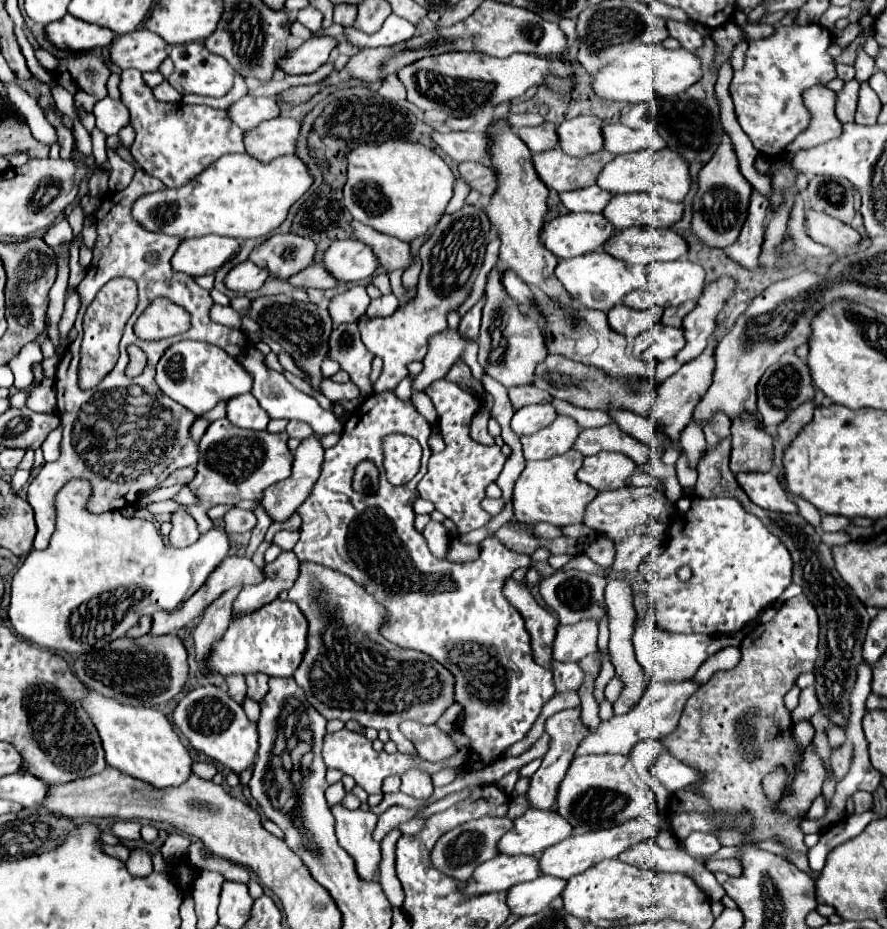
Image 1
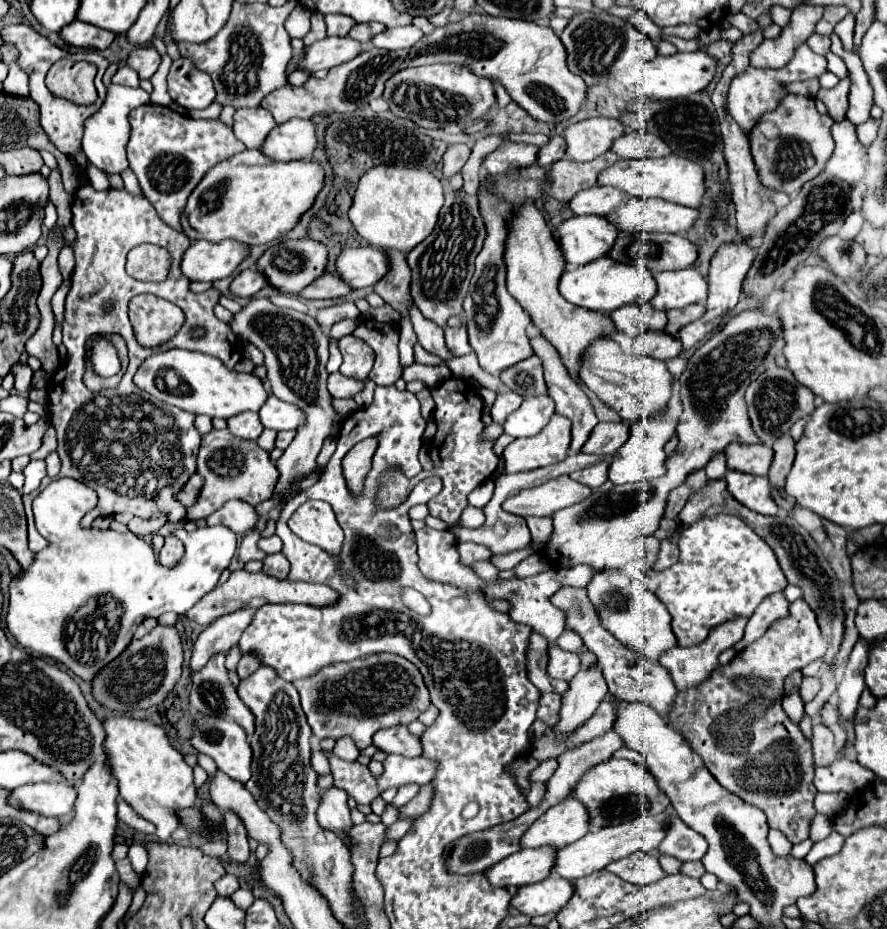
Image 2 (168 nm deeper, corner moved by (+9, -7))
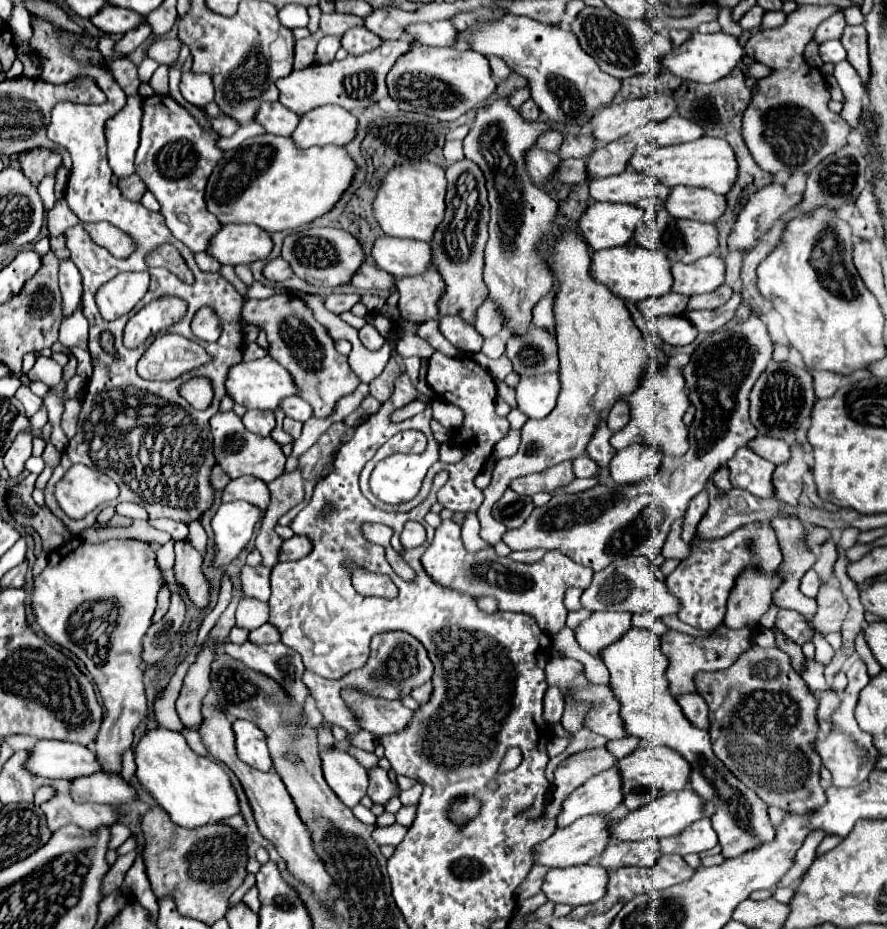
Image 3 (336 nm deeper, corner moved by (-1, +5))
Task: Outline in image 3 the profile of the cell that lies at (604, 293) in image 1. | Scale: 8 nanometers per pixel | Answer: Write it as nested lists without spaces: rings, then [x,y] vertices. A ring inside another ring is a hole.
[[[634,242],[618,246],[618,248],[592,252],[592,278],[604,284],[610,292],[614,292],[626,302],[640,302],[646,298],[664,296],[672,288],[672,274],[670,274],[668,258],[662,252],[636,246]]]

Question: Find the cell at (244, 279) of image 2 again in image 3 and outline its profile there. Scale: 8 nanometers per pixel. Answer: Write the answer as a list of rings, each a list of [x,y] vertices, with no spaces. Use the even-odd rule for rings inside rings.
[[[274,258],[270,262],[266,262],[266,266],[262,268],[262,274],[266,280],[272,280],[272,282],[282,282],[286,278],[292,276],[292,268],[288,266],[286,260],[282,258]]]

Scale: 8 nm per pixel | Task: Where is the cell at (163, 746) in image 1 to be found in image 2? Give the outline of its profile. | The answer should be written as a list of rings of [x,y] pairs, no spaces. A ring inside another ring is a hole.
[[[112,716],[104,720],[106,728],[106,756],[114,776],[120,782],[120,796],[146,820],[156,826],[160,840],[170,840],[172,832],[182,826],[178,812],[194,808],[198,790],[194,786],[192,770],[184,762],[182,754],[172,748],[166,732],[144,720]]]

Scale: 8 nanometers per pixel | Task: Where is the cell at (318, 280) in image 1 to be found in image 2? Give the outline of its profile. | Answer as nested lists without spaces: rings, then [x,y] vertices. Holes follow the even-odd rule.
[[[328,274],[316,280],[316,284],[310,284],[310,288],[304,288],[300,296],[304,298],[342,298],[350,294],[354,288],[348,286],[338,274]]]

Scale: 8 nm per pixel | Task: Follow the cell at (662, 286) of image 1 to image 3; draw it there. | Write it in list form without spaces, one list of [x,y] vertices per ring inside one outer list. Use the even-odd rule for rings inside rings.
[[[704,256],[694,264],[672,264],[674,286],[672,292],[694,296],[714,292],[724,282],[724,260],[718,256]]]

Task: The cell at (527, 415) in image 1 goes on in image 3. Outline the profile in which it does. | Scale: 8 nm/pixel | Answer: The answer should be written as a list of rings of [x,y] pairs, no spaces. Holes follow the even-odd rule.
[[[556,372],[522,378],[516,386],[518,410],[528,418],[546,418],[556,406],[556,398],[560,392],[560,380]]]

